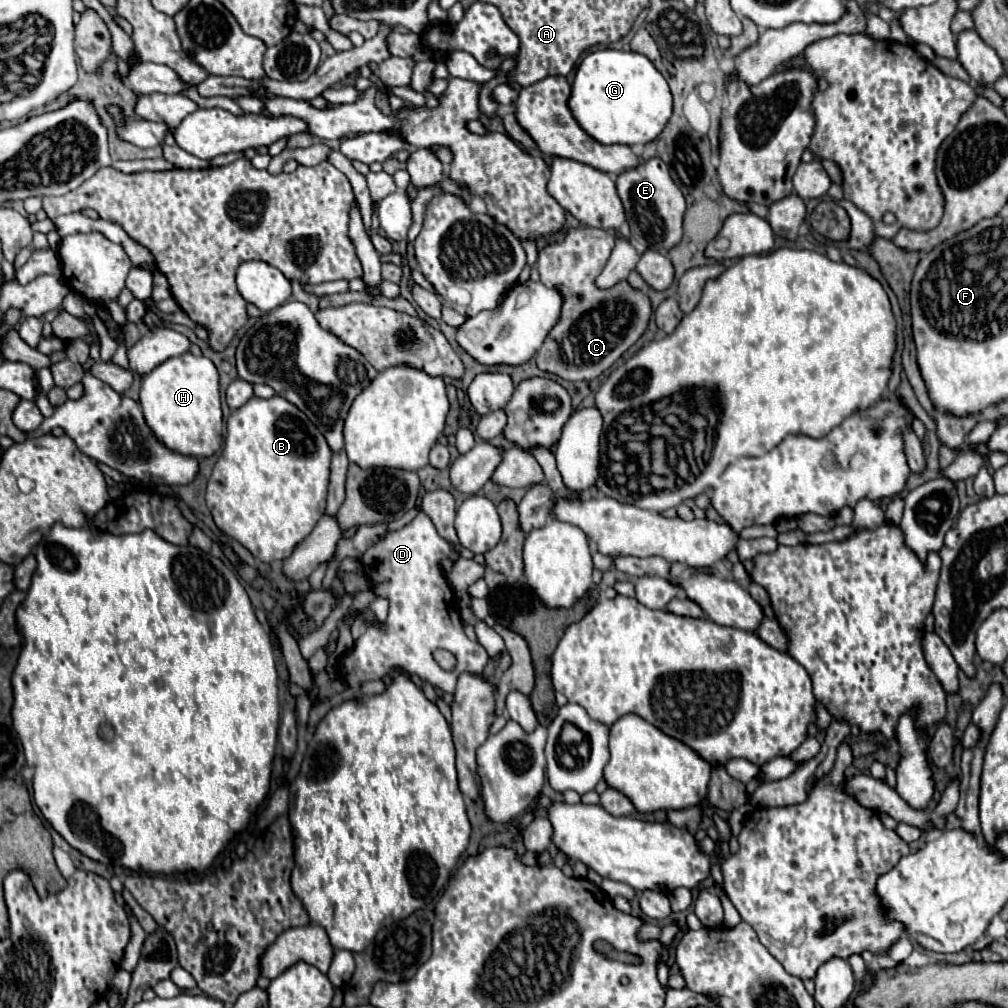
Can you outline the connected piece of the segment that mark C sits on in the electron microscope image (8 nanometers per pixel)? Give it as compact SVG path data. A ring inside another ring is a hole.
M578 226L578 228L568 228L564 234L564 240L560 242L550 242L538 252L538 272L540 272L540 282L552 288L558 288L562 294L562 314L556 326L550 330L546 336L544 344L536 352L536 364L540 370L552 372L556 376L562 376L564 370L564 380L592 380L598 378L602 372L606 372L648 328L648 322L652 318L652 302L644 290L632 288L626 280L618 282L616 286L602 290L594 284L594 278L604 270L606 260L614 248L614 234L610 230L600 230L592 226Z

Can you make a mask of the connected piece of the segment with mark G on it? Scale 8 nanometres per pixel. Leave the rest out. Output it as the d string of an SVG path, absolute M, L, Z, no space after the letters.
M596 50L588 54L574 76L568 108L580 128L600 144L646 144L652 142L672 116L672 94L654 64L624 50Z

